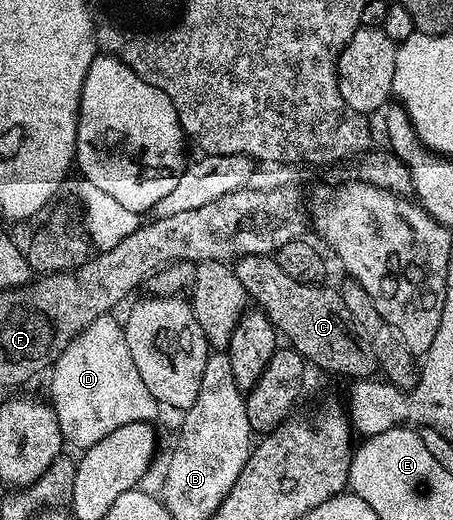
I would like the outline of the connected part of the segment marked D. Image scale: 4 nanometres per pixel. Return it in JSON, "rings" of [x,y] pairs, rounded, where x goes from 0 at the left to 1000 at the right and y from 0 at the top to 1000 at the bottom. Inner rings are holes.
{"rings":[[[249,602],[221,608],[194,623],[139,669],[135,681],[119,690],[115,710],[108,713],[110,758],[115,779],[139,844],[163,858],[174,858],[174,867],[190,867],[203,854],[221,854],[230,838],[256,831],[274,815],[300,815],[302,812],[342,810],[353,775],[349,775],[336,754],[327,754],[327,744],[318,740],[318,731],[309,731],[309,715],[300,715],[300,700],[291,700],[291,677],[283,677],[278,660],[278,637],[272,621],[252,613]]]}

